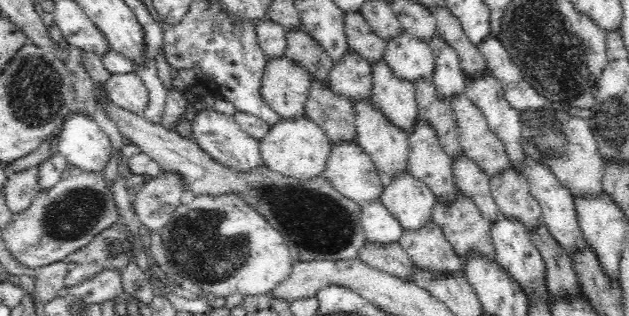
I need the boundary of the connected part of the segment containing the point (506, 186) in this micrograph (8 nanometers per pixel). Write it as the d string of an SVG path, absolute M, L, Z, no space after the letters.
M513 167L490 178L491 193L501 216L517 218L530 233L543 222L542 207L529 191L529 182Z

